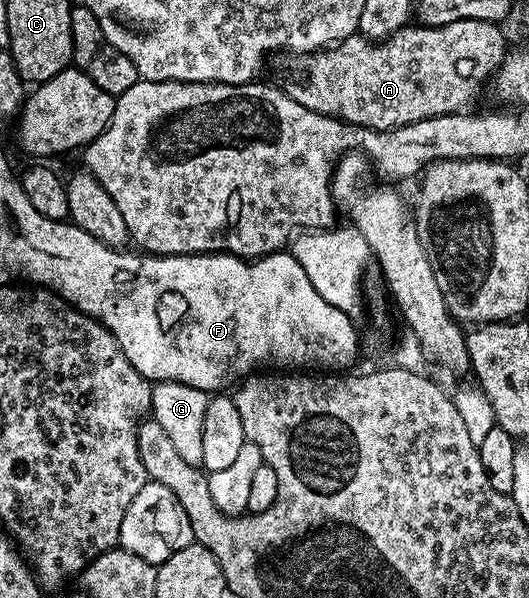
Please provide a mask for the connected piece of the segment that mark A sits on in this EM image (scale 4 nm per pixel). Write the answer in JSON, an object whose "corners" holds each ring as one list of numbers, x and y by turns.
{"corners":[[466,19,458,23,446,23,445,25,421,25,413,24,397,31,392,37,384,41,369,41,366,37,353,35,347,37,329,48,318,49,315,53,302,53,291,58,292,62,284,69,279,84,284,93,294,99,294,103,302,103,302,107,310,107,315,113,325,113,328,117,336,117,339,121,346,121,350,125,360,125,363,129,397,129,403,125,413,125,422,119,430,119,447,113,458,113,469,108,468,105,480,93,480,88,489,84,490,78,504,62,506,42,504,33,495,21,479,21,478,19]]}

